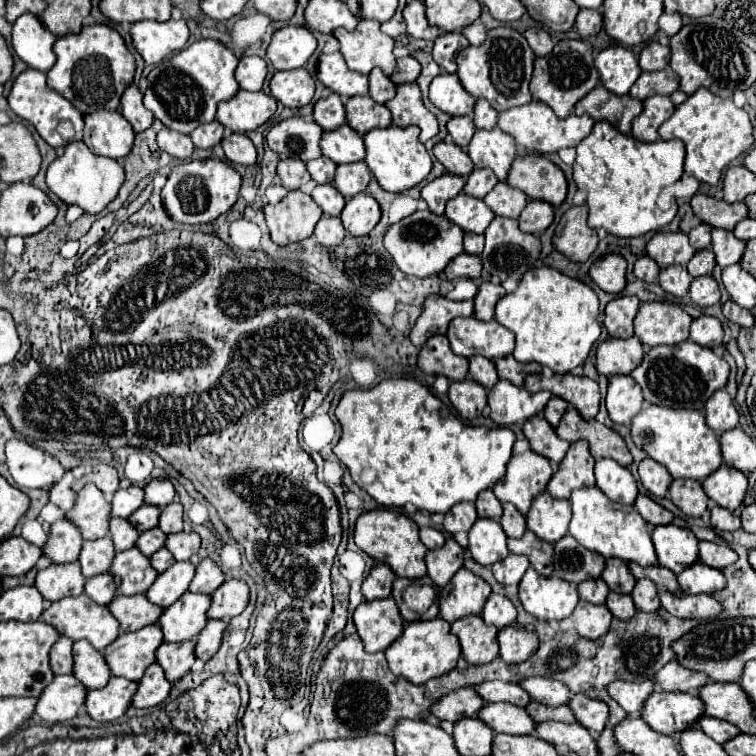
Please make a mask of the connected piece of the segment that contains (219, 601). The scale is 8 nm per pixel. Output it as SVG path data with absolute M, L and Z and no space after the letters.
M228 579L218 591L212 593L214 605L210 605L210 619L232 619L240 615L250 601L250 589L242 579Z

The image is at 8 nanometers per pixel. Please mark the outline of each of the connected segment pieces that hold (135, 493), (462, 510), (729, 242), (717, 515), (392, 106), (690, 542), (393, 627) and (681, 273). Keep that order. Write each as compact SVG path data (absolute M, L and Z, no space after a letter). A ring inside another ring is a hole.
M142 487L118 489L112 499L112 517L128 517L142 505L144 505L144 489Z
M458 503L458 507L452 507L446 517L444 517L444 529L448 533L460 533L460 531L470 531L474 521L478 519L476 507L472 503Z
M712 229L712 251L716 255L716 263L724 269L728 265L740 263L744 255L746 243L736 239L730 231L724 229Z
M714 507L712 517L710 517L710 527L718 529L718 531L738 531L740 529L740 517L738 517L738 513L732 513L728 509Z
M414 81L398 85L394 99L390 99L386 103L386 107L392 113L394 125L398 125L398 127L410 127L410 125L420 127L420 141L422 143L426 143L430 137L434 137L438 133L438 121L424 107L424 103L420 99L420 89Z
M658 525L652 531L652 541L658 553L658 565L670 569L676 575L698 561L698 539L690 529Z
M394 599L366 601L354 611L354 625L368 653L386 651L404 629L404 619L394 603Z
M672 265L660 271L660 287L676 297L684 297L690 287L690 275L684 265Z

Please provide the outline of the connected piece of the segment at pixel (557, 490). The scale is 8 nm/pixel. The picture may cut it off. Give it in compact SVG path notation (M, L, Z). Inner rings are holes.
M576 441L570 445L546 491L554 499L570 499L574 489L592 487L594 483L594 457L590 455L586 441Z

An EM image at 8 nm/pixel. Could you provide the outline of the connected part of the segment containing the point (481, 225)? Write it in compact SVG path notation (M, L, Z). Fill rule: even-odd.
M460 193L448 201L446 217L458 227L462 227L462 231L484 233L490 221L494 219L494 211L482 199Z

